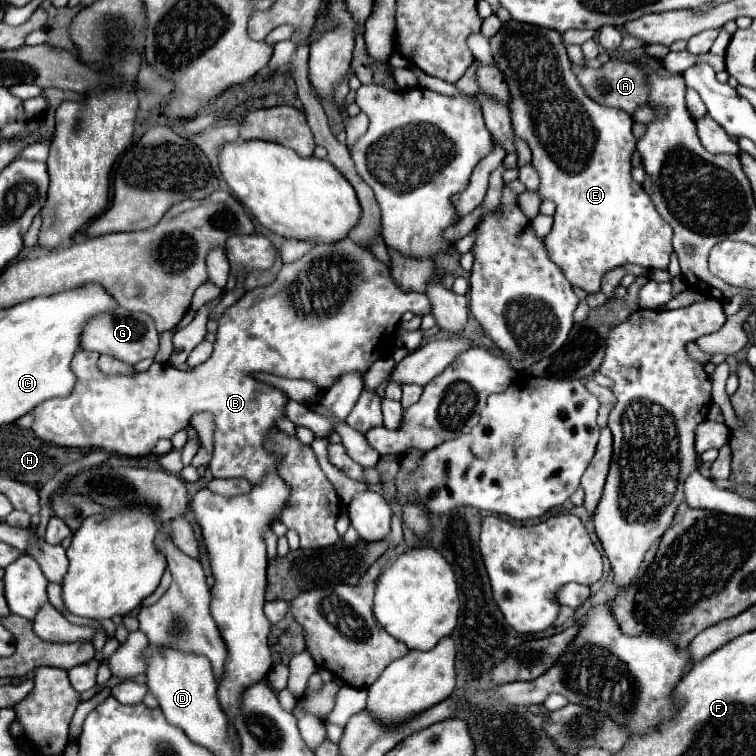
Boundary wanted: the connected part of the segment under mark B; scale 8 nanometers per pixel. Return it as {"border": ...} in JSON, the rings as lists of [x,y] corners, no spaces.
{"border":[[[343,238],[339,242],[331,242],[331,244],[317,244],[315,248],[311,248],[303,258],[291,262],[291,264],[283,264],[283,268],[279,270],[277,278],[269,284],[269,286],[261,286],[261,288],[253,288],[251,292],[247,292],[241,300],[237,300],[237,304],[233,304],[229,310],[225,310],[219,318],[217,318],[217,340],[215,340],[215,350],[211,354],[211,358],[207,362],[203,362],[201,366],[195,366],[195,368],[187,368],[183,372],[177,372],[177,368],[169,366],[169,364],[159,364],[155,362],[147,372],[141,372],[141,374],[135,374],[135,376],[107,376],[103,374],[99,368],[97,368],[97,358],[99,354],[95,352],[89,352],[89,350],[79,350],[73,358],[73,372],[77,376],[77,384],[73,388],[73,392],[65,398],[51,398],[43,404],[39,404],[33,414],[35,414],[35,424],[33,424],[33,432],[41,438],[41,440],[47,440],[47,442],[55,442],[59,446],[71,446],[71,448],[103,448],[107,452],[115,452],[115,454],[121,454],[121,456],[143,456],[143,454],[149,454],[151,448],[155,446],[155,442],[159,438],[171,438],[175,432],[179,430],[187,430],[191,426],[191,418],[199,412],[209,412],[213,416],[213,422],[215,422],[215,430],[213,430],[213,460],[209,464],[211,472],[215,478],[245,478],[249,480],[251,484],[259,484],[265,474],[269,472],[275,472],[277,470],[277,456],[271,454],[267,448],[265,448],[265,442],[267,442],[267,436],[273,428],[277,428],[277,420],[285,418],[285,404],[289,402],[289,396],[281,390],[281,388],[275,388],[267,382],[261,382],[257,378],[253,378],[255,372],[265,372],[265,374],[275,374],[275,376],[281,376],[281,378],[297,378],[297,380],[309,380],[313,382],[319,390],[327,390],[331,388],[331,384],[335,384],[339,380],[341,374],[347,374],[347,372],[359,372],[359,374],[365,374],[373,362],[381,360],[381,358],[387,358],[391,356],[393,352],[393,334],[395,334],[395,328],[397,324],[401,322],[401,316],[405,312],[413,312],[413,314],[429,314],[431,312],[431,304],[427,302],[427,296],[425,294],[419,294],[419,292],[403,292],[393,276],[391,276],[391,268],[383,262],[379,262],[371,250],[363,248],[363,244],[357,244],[357,242],[351,242],[349,238]]]}

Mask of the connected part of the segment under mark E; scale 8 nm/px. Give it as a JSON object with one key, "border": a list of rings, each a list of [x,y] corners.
{"border":[[[509,20],[491,38],[491,52],[495,66],[509,84],[513,134],[525,140],[533,150],[533,166],[541,176],[537,192],[543,200],[553,200],[557,204],[553,228],[545,238],[549,258],[565,272],[573,286],[581,286],[585,292],[599,292],[605,272],[623,264],[639,264],[651,270],[667,268],[673,252],[671,226],[659,218],[651,198],[631,176],[631,154],[635,150],[631,116],[625,110],[609,108],[589,98],[573,74],[561,34],[555,30]]]}

